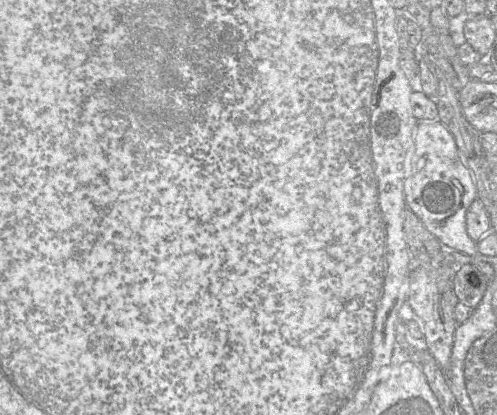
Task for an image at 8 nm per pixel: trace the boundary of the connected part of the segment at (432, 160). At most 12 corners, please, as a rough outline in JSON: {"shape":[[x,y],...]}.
{"shape":[[440,120],[418,121],[407,208],[445,250],[478,254],[471,171]]}

